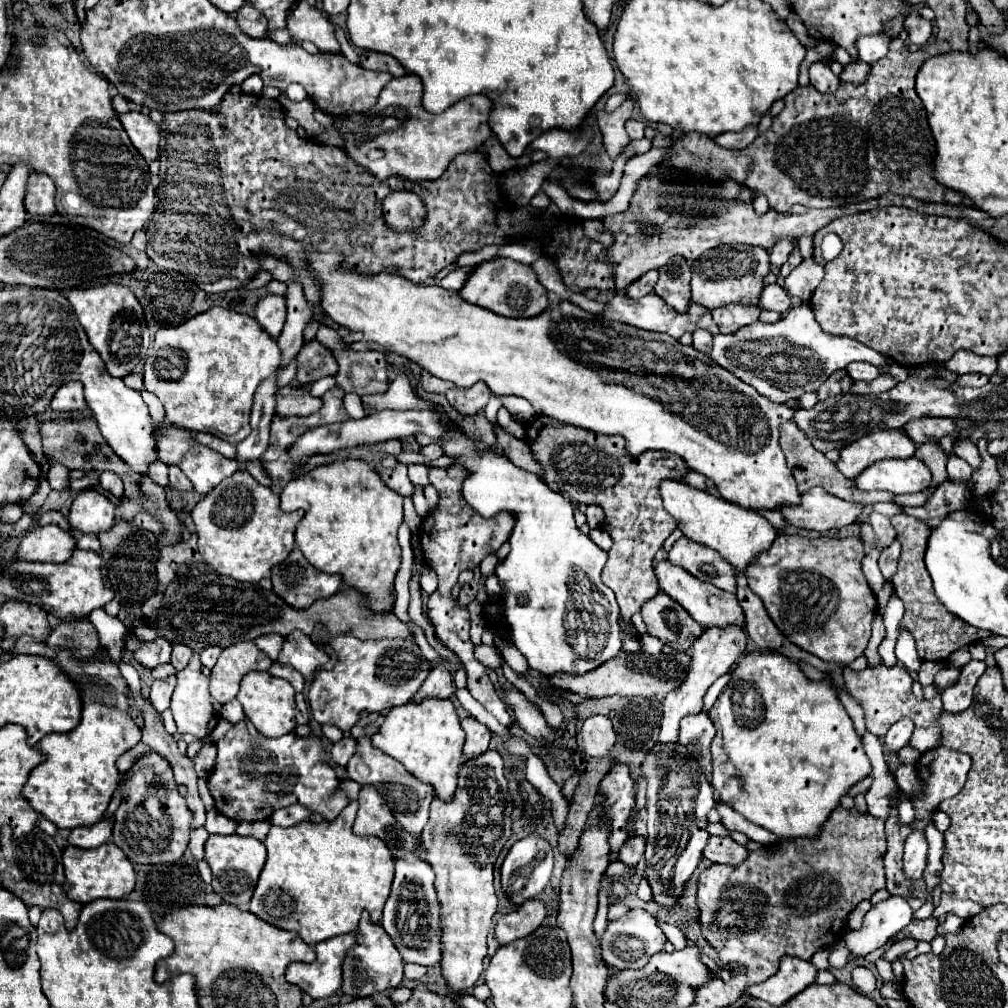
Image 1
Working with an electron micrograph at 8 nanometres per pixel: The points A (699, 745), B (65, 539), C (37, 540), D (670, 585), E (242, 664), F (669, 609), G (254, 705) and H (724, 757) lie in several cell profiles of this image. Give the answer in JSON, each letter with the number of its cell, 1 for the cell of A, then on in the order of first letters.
{"A":1,"B":2,"C":2,"D":3,"E":4,"F":5,"G":6,"H":7}

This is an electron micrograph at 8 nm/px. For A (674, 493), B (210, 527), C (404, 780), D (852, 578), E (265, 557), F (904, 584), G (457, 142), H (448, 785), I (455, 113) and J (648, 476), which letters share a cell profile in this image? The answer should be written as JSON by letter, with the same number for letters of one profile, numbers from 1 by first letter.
{"A":1,"B":2,"C":3,"D":4,"E":2,"F":5,"G":6,"H":7,"I":6,"J":8}

